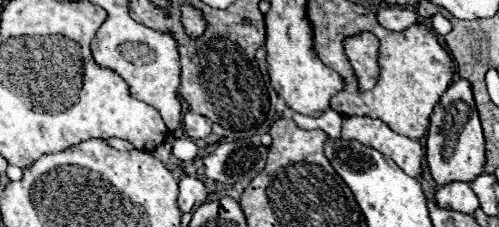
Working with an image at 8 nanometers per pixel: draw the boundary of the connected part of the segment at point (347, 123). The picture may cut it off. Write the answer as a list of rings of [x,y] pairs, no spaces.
[[[342,116],[342,140],[356,140],[394,160],[408,176],[422,174],[422,146],[416,140],[396,134],[382,120],[370,116]]]

